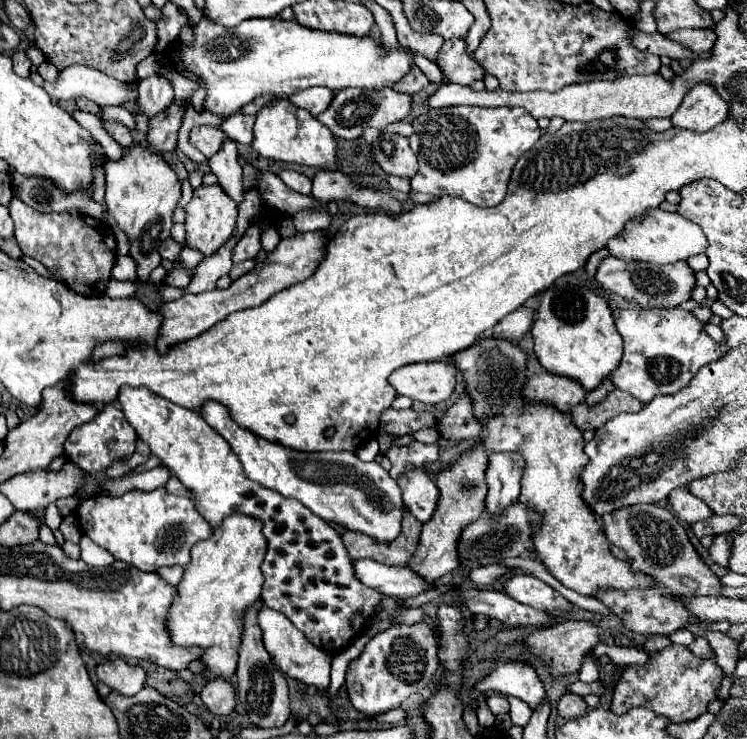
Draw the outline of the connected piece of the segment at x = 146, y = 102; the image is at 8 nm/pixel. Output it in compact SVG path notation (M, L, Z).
M149 76L139 82L139 106L151 118L173 102L173 86L163 76Z

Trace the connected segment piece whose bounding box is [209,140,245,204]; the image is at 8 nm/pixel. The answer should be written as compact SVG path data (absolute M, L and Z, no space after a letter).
M227 140L223 144L223 148L219 150L219 154L215 154L209 160L211 172L219 178L221 188L225 190L225 194L229 198L233 198L237 204L243 202L243 182L241 182L241 166L239 166L239 158L237 158L237 146L235 142Z

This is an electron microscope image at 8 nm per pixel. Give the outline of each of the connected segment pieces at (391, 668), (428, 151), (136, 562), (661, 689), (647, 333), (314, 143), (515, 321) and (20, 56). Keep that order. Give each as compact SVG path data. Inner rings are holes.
M425 622L413 626L391 626L375 634L365 644L363 652L349 662L345 688L351 704L367 716L397 708L403 700L419 692L419 688L425 688L435 678L439 670L437 652L437 638Z
M451 106L427 110L413 122L411 150L419 160L419 172L411 178L413 192L431 196L457 196L475 206L495 206L507 194L507 184L517 160L539 140L537 120L521 108L473 108Z
M165 488L151 494L133 490L119 498L91 496L81 502L77 516L95 544L111 552L115 560L123 560L141 572L155 572L161 566L187 566L191 548L213 532L209 522L195 510L191 498L173 496Z
M671 644L663 652L651 654L649 662L643 666L627 666L621 680L613 688L611 710L615 714L625 714L631 708L645 706L655 714L667 716L671 722L691 722L707 712L709 702L721 686L723 670L717 666L715 658L703 660L689 652L685 646Z
M619 310L617 330L623 336L623 358L613 372L615 388L633 394L647 404L657 394L675 394L685 388L701 366L711 364L723 356L703 330L703 322L693 312L675 310Z
M285 98L265 104L257 112L253 148L265 158L293 162L293 164L311 166L311 168L323 168L323 170L337 170L337 142L331 130L323 126L307 110L301 110L289 104Z
M521 306L515 314L509 314L507 318L503 318L503 322L499 322L499 326L495 326L493 334L497 338L505 336L517 344L523 338L523 334L531 330L531 324L533 324L533 310Z
M17 50L13 54L13 70L19 74L19 76L29 76L29 68L31 68L31 60L27 58L25 50Z

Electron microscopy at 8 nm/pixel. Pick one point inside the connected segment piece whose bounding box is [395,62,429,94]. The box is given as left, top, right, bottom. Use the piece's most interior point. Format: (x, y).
(415, 82)

